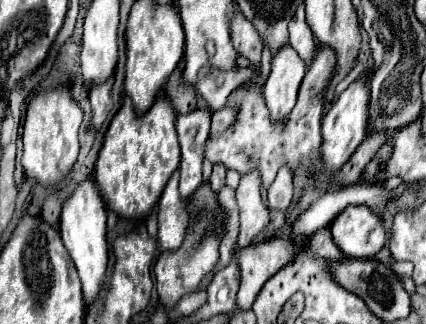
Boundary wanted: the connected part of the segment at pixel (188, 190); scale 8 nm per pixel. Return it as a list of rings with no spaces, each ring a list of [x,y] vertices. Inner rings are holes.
[[[192,110],[180,114],[176,132],[180,142],[180,182],[178,192],[182,198],[190,196],[202,184],[202,146],[210,132],[210,112]]]

